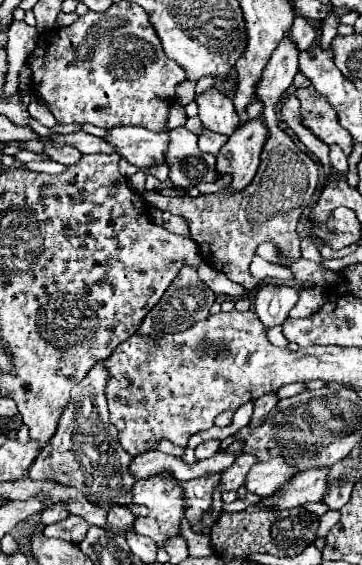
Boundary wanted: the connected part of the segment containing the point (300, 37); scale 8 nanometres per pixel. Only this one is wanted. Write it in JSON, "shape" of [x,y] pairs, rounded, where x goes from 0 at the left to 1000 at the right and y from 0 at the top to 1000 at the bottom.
{"shape":[[[818,28],[812,32],[812,42],[807,42],[807,57],[801,57],[807,71],[823,78],[818,85],[823,88],[851,88],[873,67],[873,46],[856,42],[851,35],[840,35],[834,28]]]}

